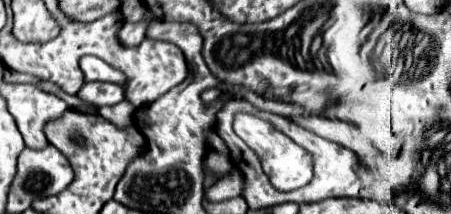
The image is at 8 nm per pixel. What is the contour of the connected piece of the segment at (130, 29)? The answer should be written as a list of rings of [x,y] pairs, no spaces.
[[[146,22],[124,24],[120,30],[120,42],[124,42],[126,46],[136,46],[138,42],[144,40],[144,32],[146,32]]]

